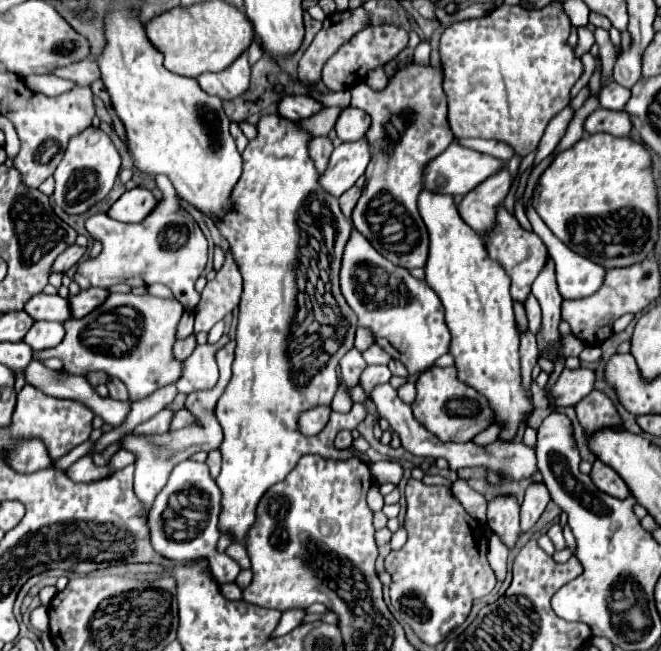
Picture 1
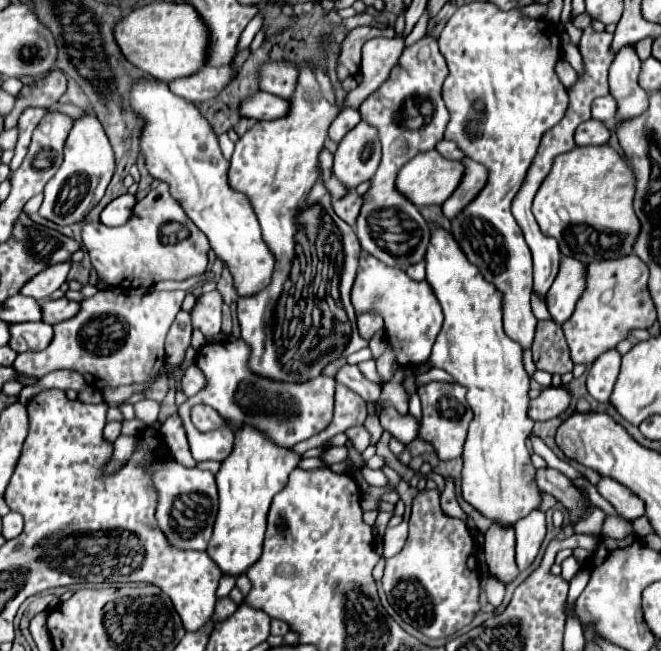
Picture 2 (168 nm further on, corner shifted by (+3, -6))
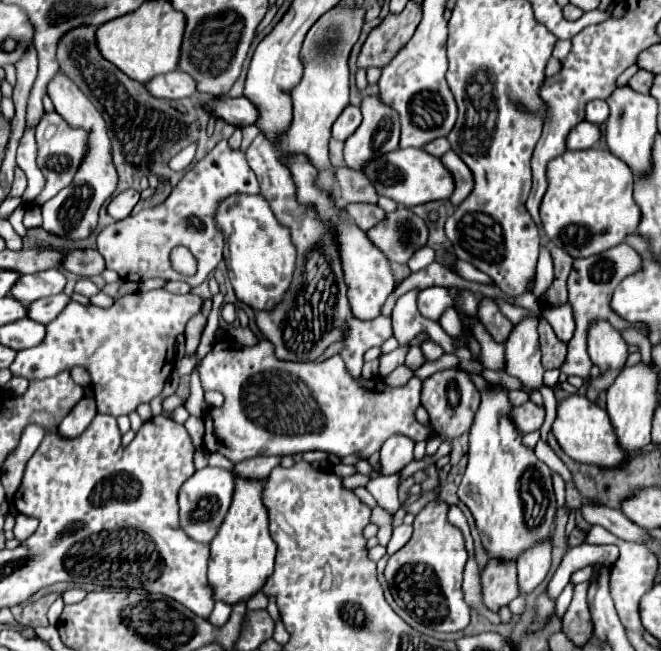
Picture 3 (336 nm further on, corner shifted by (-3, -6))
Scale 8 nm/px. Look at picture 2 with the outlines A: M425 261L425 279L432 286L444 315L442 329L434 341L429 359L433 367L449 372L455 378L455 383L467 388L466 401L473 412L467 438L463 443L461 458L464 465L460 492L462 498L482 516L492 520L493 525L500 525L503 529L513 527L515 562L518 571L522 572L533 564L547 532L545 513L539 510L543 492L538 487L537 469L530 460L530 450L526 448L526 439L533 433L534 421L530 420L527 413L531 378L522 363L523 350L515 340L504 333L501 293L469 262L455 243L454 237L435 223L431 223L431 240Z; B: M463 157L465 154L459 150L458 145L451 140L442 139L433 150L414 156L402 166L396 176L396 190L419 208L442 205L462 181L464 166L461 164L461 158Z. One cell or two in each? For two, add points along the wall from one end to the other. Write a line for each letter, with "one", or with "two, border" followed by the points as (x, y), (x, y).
A: two, border (538, 510), (535, 509), (522, 517), (513, 527)
B: two, border (433, 149), (443, 157), (460, 161)

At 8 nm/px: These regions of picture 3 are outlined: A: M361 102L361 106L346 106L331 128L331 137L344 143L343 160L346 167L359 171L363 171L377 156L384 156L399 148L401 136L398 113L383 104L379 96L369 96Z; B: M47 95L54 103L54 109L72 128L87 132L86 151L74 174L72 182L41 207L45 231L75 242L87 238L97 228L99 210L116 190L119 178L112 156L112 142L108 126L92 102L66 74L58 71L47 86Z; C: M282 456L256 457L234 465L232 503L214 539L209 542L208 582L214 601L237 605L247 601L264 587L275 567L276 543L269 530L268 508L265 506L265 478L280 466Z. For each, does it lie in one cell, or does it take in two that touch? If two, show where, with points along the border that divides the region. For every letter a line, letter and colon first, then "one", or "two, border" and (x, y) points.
A: two, border (359, 106), (362, 119), (344, 143)
B: one
C: two, border (235, 475), (250, 478), (264, 479)

